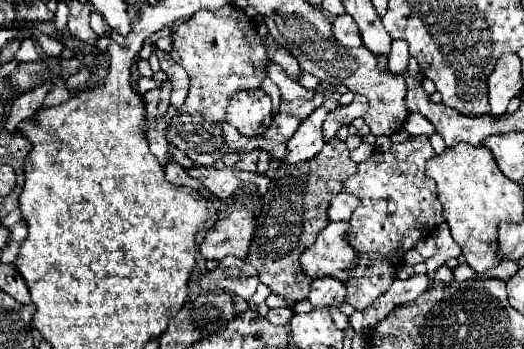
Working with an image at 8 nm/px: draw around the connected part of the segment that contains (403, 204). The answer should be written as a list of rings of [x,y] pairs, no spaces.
[[[410,136],[400,144],[392,144],[386,152],[374,152],[358,164],[358,172],[344,182],[344,192],[354,194],[360,206],[354,210],[348,226],[348,244],[356,250],[356,266],[346,286],[346,302],[356,310],[364,310],[382,296],[396,280],[396,266],[418,240],[432,234],[442,222],[442,206],[436,198],[436,184],[426,178],[424,166],[434,156],[426,136]]]

